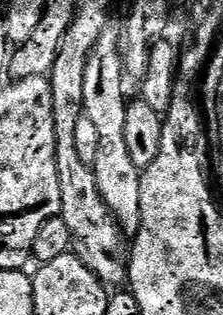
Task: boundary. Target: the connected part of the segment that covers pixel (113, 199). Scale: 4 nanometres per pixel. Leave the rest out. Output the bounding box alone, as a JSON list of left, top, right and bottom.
[83,34,141,237]

